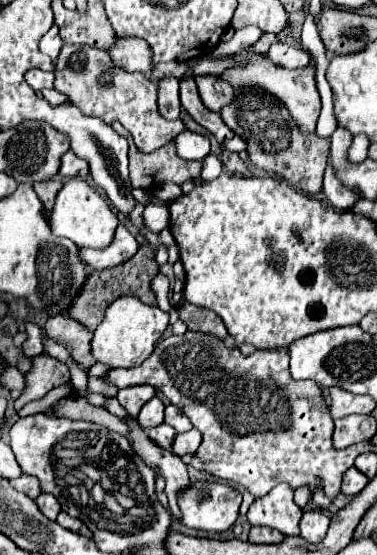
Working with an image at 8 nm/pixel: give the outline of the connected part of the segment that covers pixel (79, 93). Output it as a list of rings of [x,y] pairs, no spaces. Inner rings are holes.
[[[64,45],[56,59],[54,89],[76,103],[80,111],[84,111],[84,115],[100,117],[106,123],[112,123],[114,119],[120,121],[130,131],[134,145],[142,153],[152,153],[166,145],[170,139],[176,139],[182,131],[186,131],[182,119],[168,121],[158,113],[154,81],[146,79],[144,75],[128,73],[116,67],[110,55],[102,49],[94,49],[88,45]]]

